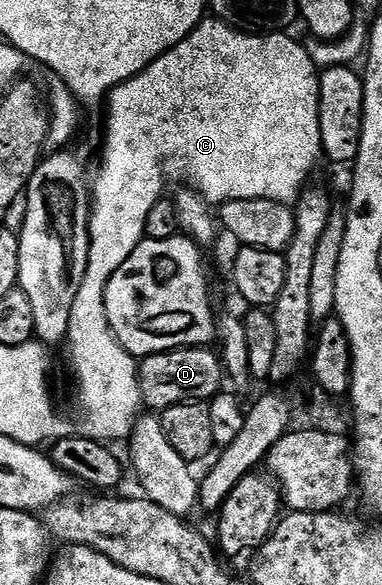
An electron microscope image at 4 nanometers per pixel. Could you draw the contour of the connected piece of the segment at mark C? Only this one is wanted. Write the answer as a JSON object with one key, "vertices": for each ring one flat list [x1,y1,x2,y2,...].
{"vertices":[[206,18,203,19,202,23,194,27,188,34,188,38,184,38,176,46,172,46,172,50,168,50,160,58,156,58,149,64,148,67,140,74,136,74,132,78,128,78,120,86,116,86,110,91,108,99,105,101,104,109,106,108,106,145,102,148,102,161,98,164,98,173,93,173,92,176,92,199,90,202,90,253,88,254,88,266,84,270,84,278,80,282,78,287,78,293,76,294,76,302,72,306,72,314,70,315,70,325,68,326,68,332,64,341,65,347,70,347,70,364,74,367,74,380,78,383,78,404,82,407,82,412,86,417,82,420,81,431,85,435,89,436,91,440,100,440,103,442,114,442,110,440,122,440,125,441,130,435,130,431,134,428,134,421,138,419,140,415,140,409,143,407,142,395,138,389,138,364,136,363,135,357,131,356,126,351,126,347,121,344,117,338,114,337,114,332,110,328,108,322,108,314,106,313,106,287,108,282,112,278,112,274,116,274,116,270,120,270,120,266,124,266,124,262,128,262,128,254,132,254,132,250,136,250,136,246,142,239,144,239,146,231,144,230,144,222,148,222,148,210,152,210,152,206,156,206,158,200,163,199,164,193,162,192,166,188,166,180,179,180,182,186,189,186,193,191,197,192,203,200,209,202,214,206,221,206,232,202,233,200,243,200,244,198,268,198,272,202,280,202,281,204,293,205,294,201,298,199,298,195,302,192,303,188,307,187,310,175,314,172,314,167,318,163,323,163,324,157,322,155,322,143,320,142,320,118,318,117,318,77,320,75,320,69,317,64,312,62,312,58,308,54,305,43,300,39,293,40,292,37,286,36,285,31,272,32,269,34,251,34,249,32,243,32,239,29,232,27,230,24,225,24,223,20,217,18]]}

